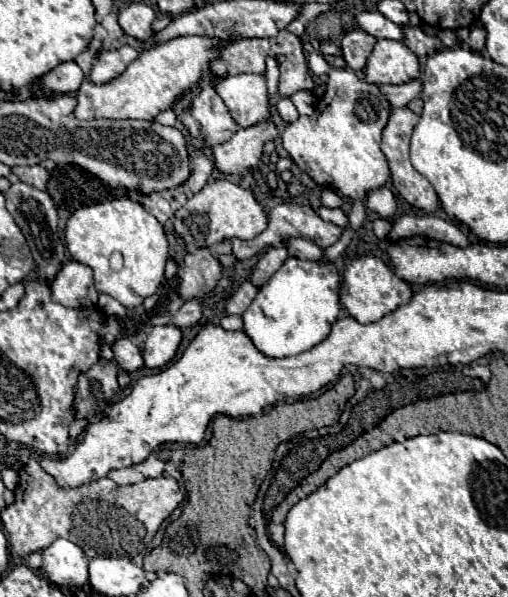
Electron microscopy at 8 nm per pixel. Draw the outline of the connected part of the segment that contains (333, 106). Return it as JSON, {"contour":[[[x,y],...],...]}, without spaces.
{"contour":[[[303,42],[303,48],[309,53],[309,70],[326,72],[327,91],[319,99],[313,115],[301,115],[295,123],[285,127],[281,135],[283,147],[317,187],[331,189],[339,197],[363,201],[369,191],[383,187],[389,179],[387,159],[381,151],[381,131],[391,107],[377,85],[359,79],[349,69],[329,66],[309,42]]]}

